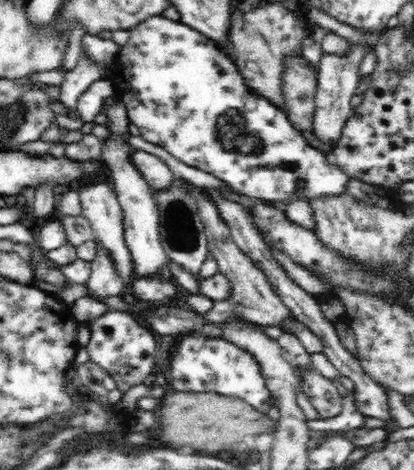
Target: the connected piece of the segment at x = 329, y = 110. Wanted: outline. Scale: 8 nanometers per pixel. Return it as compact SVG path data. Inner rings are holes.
M356 44L354 48L352 48L352 52L348 52L344 54L343 57L336 56L334 54L322 54L322 58L320 58L319 68L318 68L318 88L316 90L314 96L314 116L313 116L313 124L312 124L312 132L311 134L322 143L322 147L325 150L333 151L334 147L337 145L339 136L342 134L343 124L346 124L346 120L353 112L353 106L351 105L354 91L356 90L356 86L359 86L359 75L358 69L361 67L361 63L363 60L364 54L362 54L362 50L360 50L360 46Z

